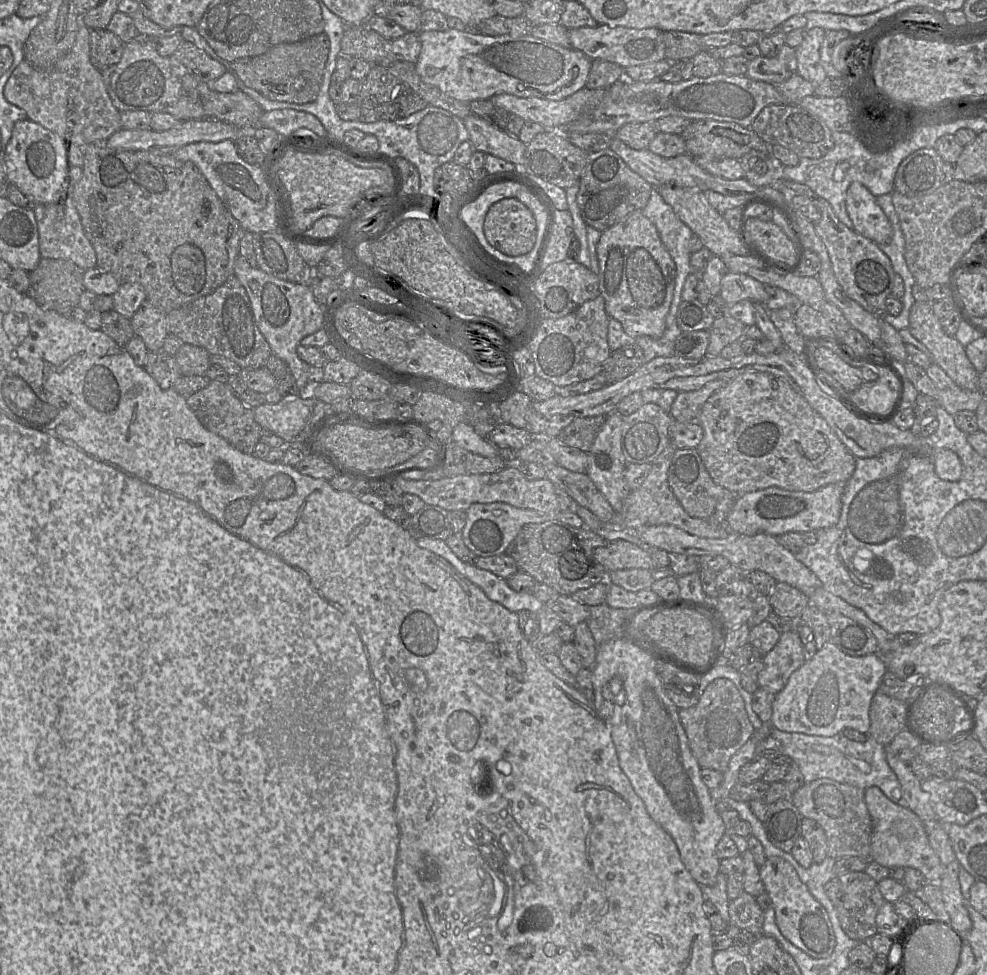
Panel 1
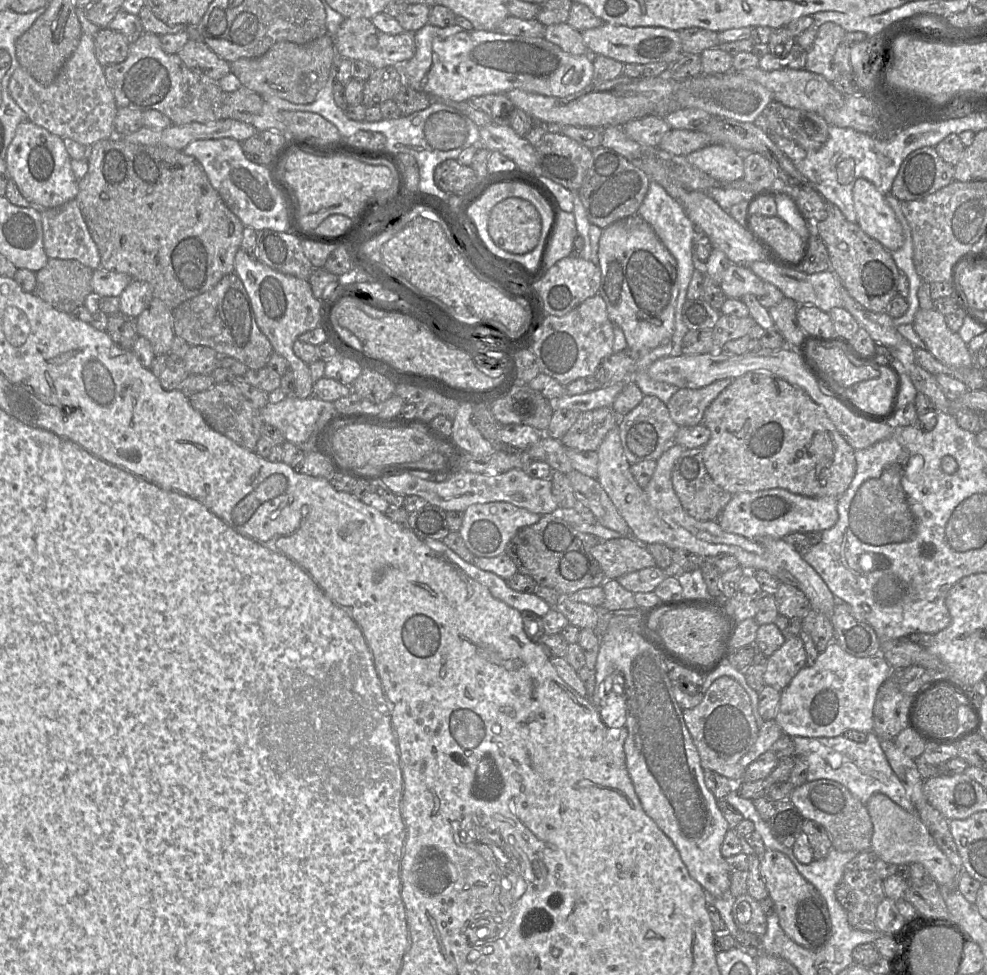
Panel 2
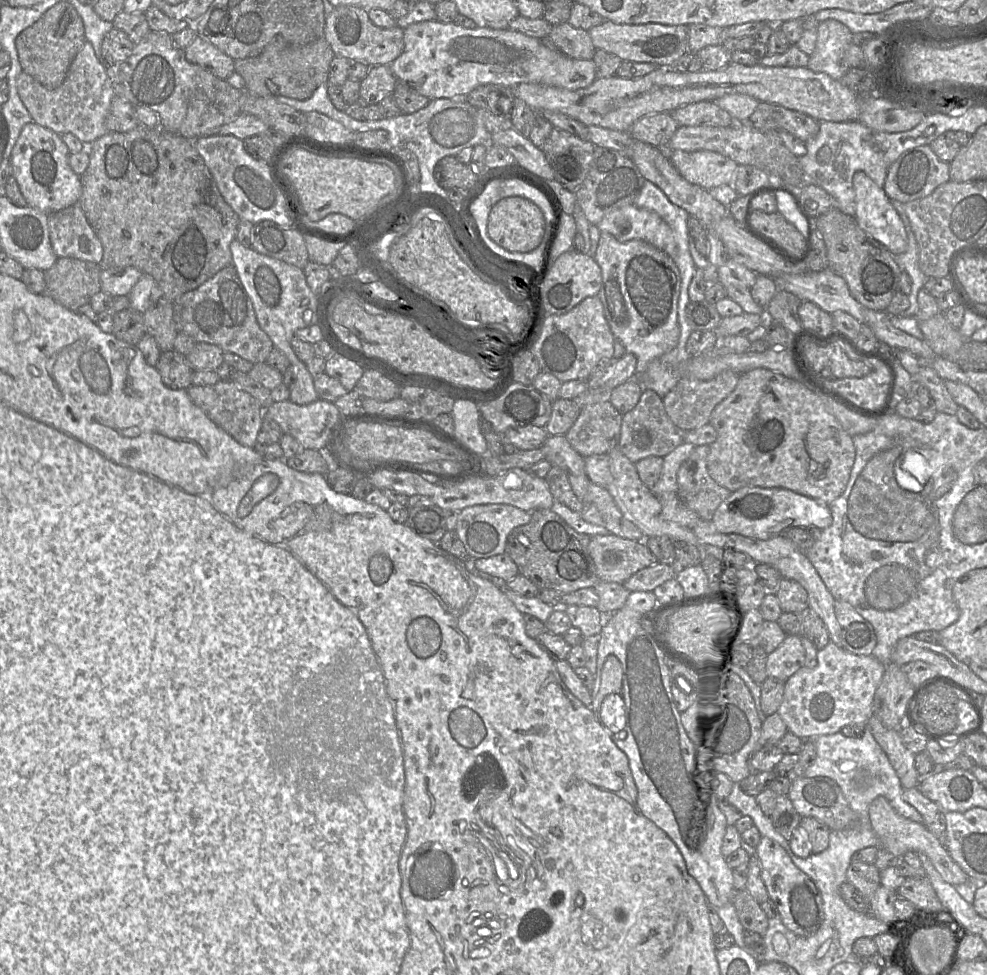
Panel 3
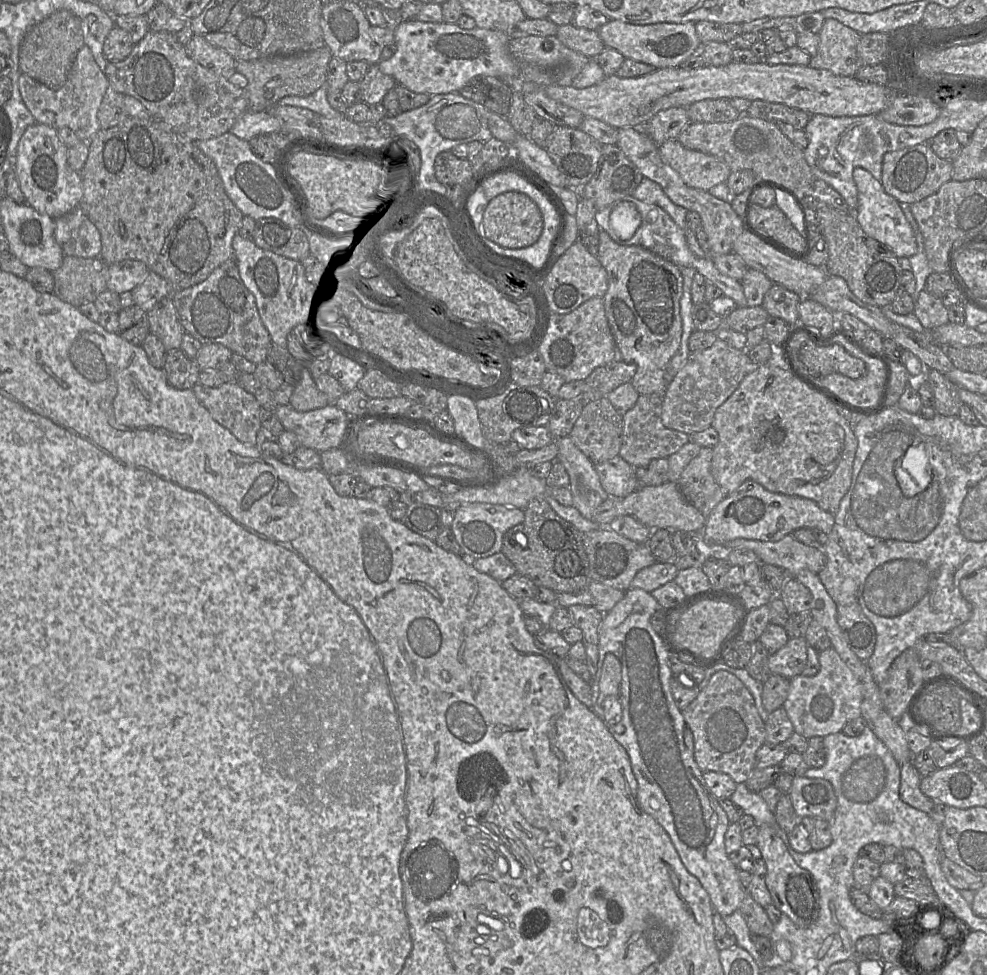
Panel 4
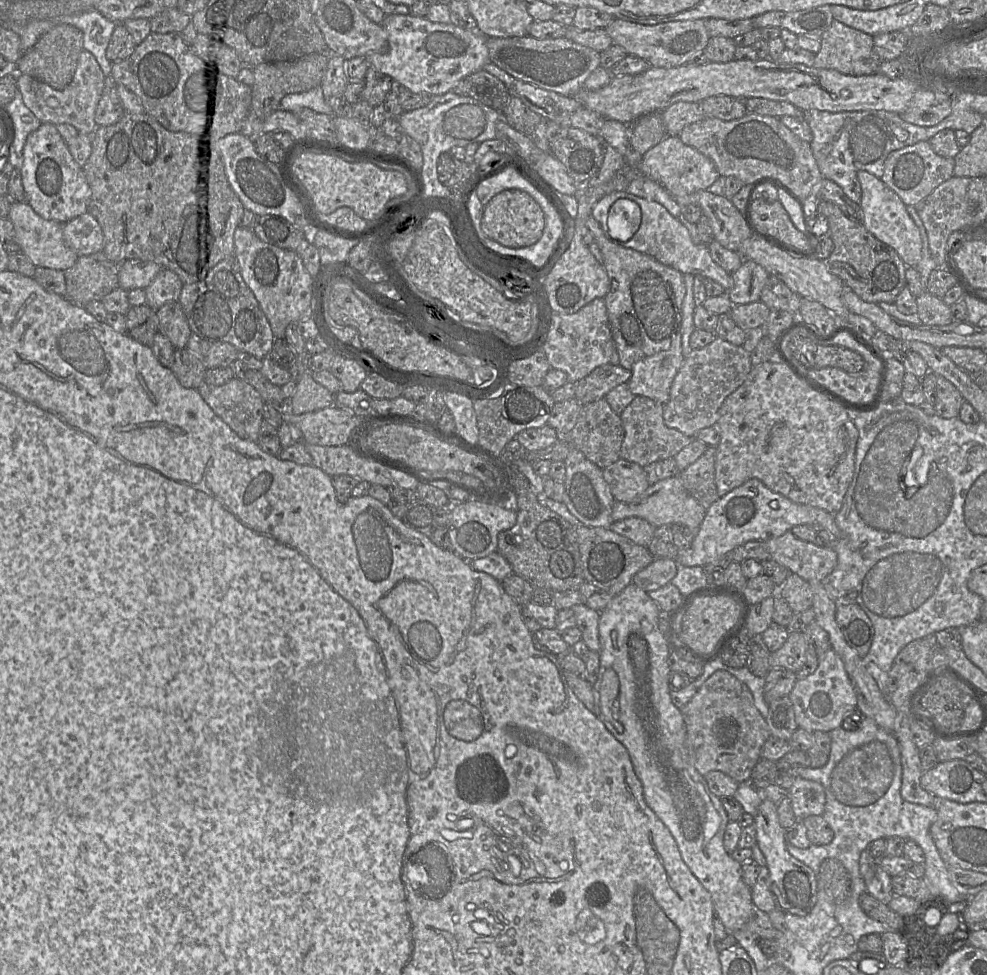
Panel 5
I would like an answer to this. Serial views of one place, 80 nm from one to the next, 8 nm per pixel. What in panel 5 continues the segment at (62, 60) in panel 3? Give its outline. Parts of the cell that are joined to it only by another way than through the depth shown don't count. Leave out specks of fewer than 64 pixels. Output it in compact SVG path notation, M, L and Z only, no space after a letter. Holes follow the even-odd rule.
M59 24L43 34L37 43L24 52L16 62L17 73L40 80L54 89L64 89L73 79L78 59L83 50L83 34L75 26Z

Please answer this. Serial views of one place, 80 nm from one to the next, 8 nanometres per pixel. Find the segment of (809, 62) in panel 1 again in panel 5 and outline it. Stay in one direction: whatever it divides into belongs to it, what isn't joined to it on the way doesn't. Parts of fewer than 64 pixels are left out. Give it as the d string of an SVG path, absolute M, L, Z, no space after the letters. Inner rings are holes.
M834 19L820 41L815 68L834 69L852 76L878 73L881 61L874 52L873 36Z

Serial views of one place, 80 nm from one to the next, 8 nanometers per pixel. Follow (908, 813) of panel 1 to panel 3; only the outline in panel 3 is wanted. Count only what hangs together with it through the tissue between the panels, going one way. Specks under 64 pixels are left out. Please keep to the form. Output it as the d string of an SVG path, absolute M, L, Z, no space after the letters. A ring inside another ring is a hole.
M878 796L871 802L869 818L879 838L880 848L885 848L897 857L902 857L907 852L924 853L943 880L951 885L963 884L969 880L969 876L951 858L946 847L922 823L914 822L898 814L885 797Z

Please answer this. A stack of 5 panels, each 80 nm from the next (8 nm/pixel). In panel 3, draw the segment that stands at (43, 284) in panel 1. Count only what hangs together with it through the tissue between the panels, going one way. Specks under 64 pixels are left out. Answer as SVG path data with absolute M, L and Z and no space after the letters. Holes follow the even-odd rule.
M58 257L49 269L44 271L45 294L71 311L90 302L90 299L101 291L100 275L102 265L94 262L79 260L73 257Z

